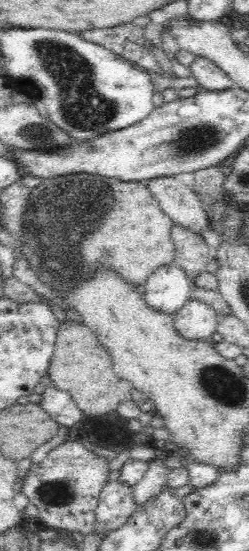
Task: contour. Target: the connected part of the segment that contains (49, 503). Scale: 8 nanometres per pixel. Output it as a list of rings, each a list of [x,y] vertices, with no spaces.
[[[65,442],[53,448],[44,460],[31,465],[21,491],[29,503],[37,507],[43,528],[88,535],[94,532],[100,492],[109,482],[107,478],[110,472],[109,460],[96,456],[81,442]]]

